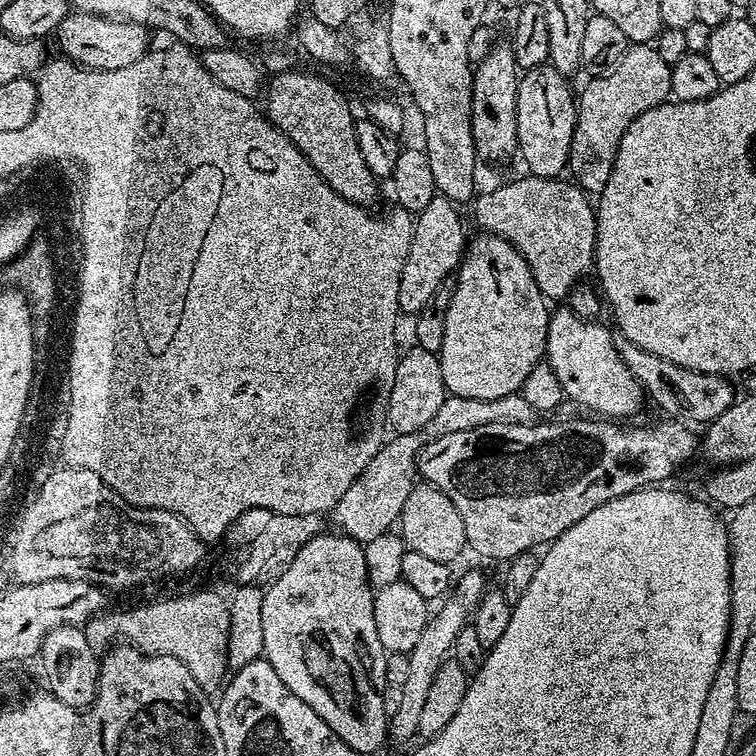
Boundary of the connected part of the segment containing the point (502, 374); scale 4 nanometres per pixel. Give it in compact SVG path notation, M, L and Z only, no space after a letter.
M480 234L473 244L471 241L465 247L464 258L454 273L455 280L448 308L443 309L446 338L442 338L438 353L445 389L453 396L487 400L519 392L526 382L526 374L530 374L530 370L545 359L549 301L538 290L522 254L501 236Z

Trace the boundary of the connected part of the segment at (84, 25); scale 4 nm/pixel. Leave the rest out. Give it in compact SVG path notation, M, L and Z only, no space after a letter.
M69 11L66 18L54 33L54 41L60 47L59 55L65 60L79 64L82 68L93 68L95 72L106 70L122 70L126 66L134 66L138 58L142 58L150 50L148 44L149 29L138 22L122 22L102 18L89 12Z

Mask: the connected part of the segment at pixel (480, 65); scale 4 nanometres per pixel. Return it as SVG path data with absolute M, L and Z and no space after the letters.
M493 43L492 49L475 65L472 73L472 137L477 157L508 160L517 155L518 69L511 43Z

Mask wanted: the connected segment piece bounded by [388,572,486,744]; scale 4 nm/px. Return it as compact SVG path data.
M480 572L459 573L447 596L439 601L440 609L431 613L426 630L418 637L414 650L410 650L410 667L406 669L406 682L402 682L402 703L393 716L388 717L388 740L391 743L404 744L407 740L417 739L418 717L422 714L422 705L426 703L426 694L434 682L434 674L438 666L442 666L449 659L454 642L458 638L458 630L465 628L472 619L472 613L480 605L486 591L484 576Z

